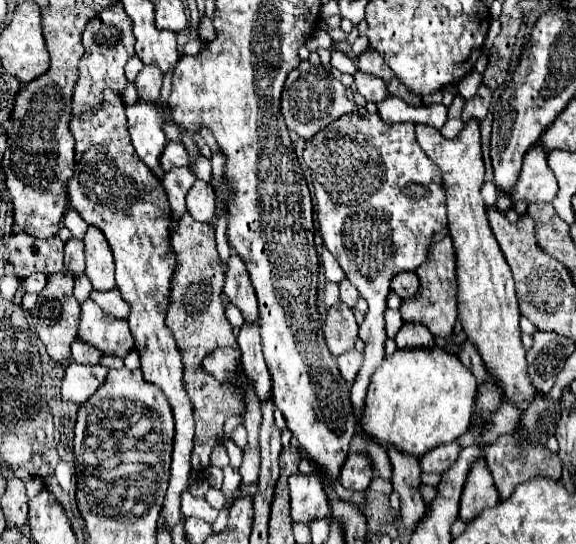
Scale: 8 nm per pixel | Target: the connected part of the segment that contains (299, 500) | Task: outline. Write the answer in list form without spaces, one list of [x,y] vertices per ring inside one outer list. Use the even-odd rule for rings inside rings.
[[[291,475],[291,519],[293,523],[311,523],[311,519],[329,519],[329,501],[317,475]]]

